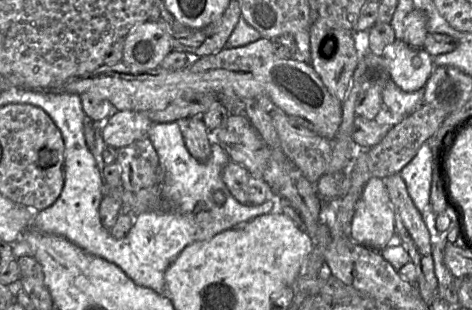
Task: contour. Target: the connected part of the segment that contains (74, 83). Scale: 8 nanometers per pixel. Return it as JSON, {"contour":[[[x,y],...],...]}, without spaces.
{"contour":[[[263,37],[241,47],[224,48],[217,53],[202,56],[191,65],[179,70],[168,70],[162,66],[151,70],[133,70],[131,65],[123,61],[114,65],[103,64],[92,72],[68,78],[60,87],[53,90],[78,95],[88,93],[109,100],[117,110],[140,112],[162,110],[186,91],[236,96],[243,101],[267,96],[276,107],[297,120],[305,122],[312,131],[329,140],[335,139],[343,120],[342,102],[329,92],[311,64],[301,59],[278,57],[271,40]]]}

